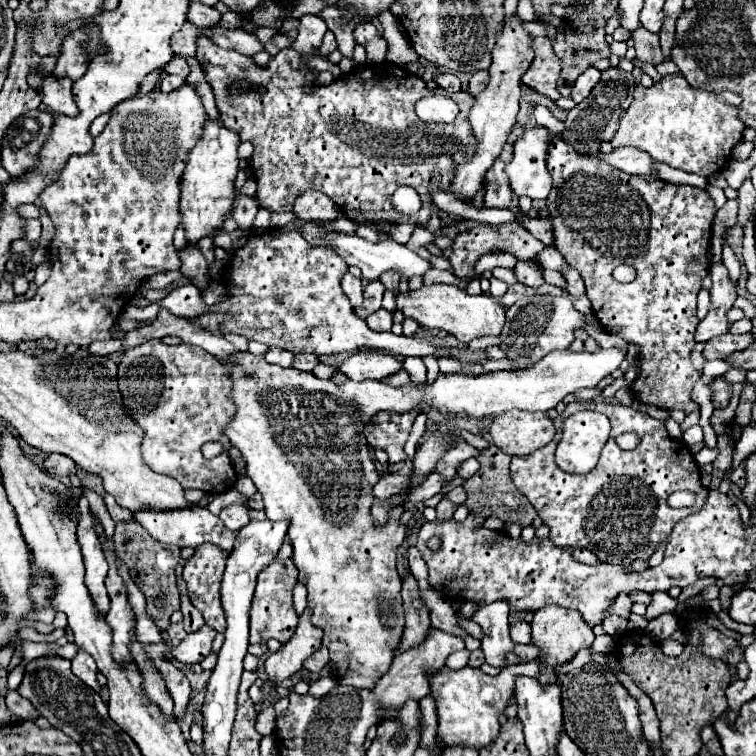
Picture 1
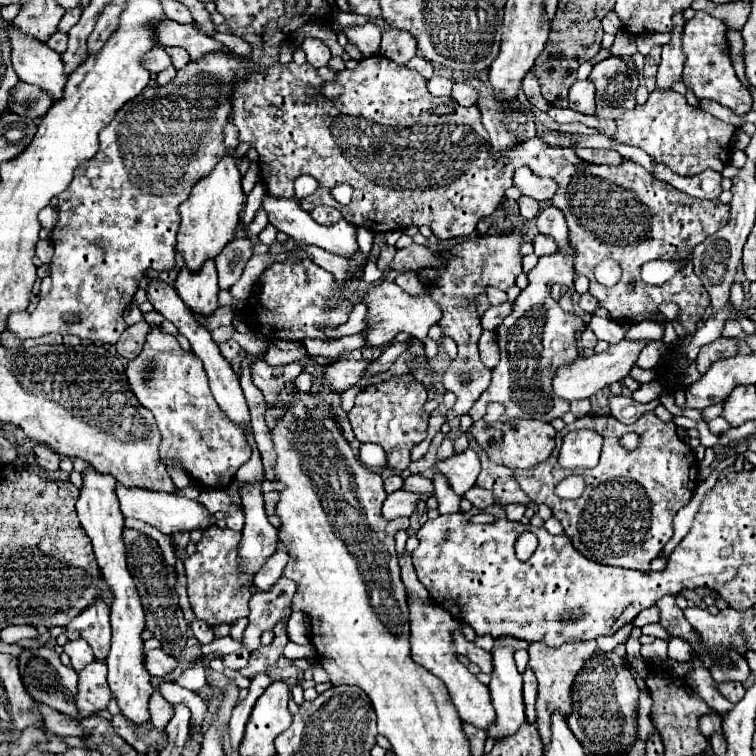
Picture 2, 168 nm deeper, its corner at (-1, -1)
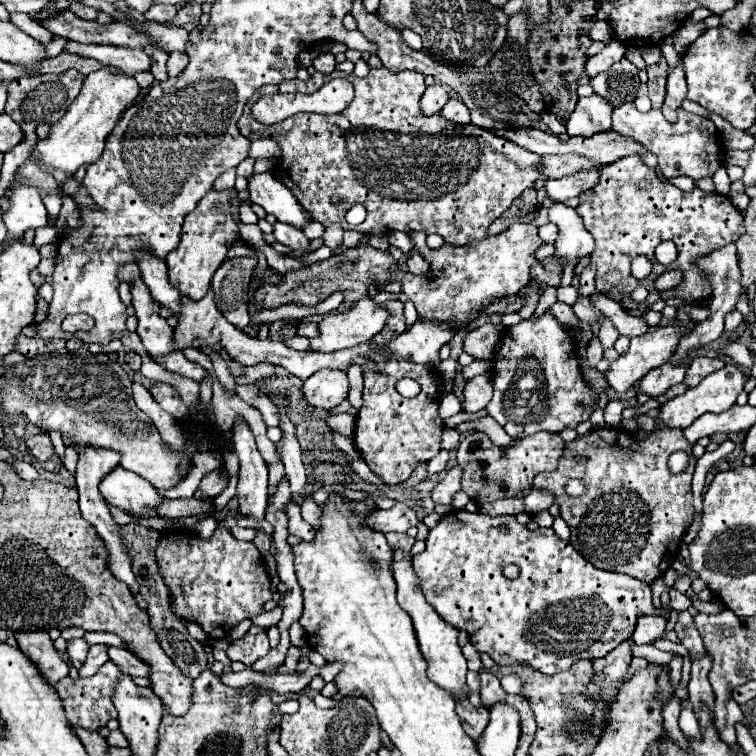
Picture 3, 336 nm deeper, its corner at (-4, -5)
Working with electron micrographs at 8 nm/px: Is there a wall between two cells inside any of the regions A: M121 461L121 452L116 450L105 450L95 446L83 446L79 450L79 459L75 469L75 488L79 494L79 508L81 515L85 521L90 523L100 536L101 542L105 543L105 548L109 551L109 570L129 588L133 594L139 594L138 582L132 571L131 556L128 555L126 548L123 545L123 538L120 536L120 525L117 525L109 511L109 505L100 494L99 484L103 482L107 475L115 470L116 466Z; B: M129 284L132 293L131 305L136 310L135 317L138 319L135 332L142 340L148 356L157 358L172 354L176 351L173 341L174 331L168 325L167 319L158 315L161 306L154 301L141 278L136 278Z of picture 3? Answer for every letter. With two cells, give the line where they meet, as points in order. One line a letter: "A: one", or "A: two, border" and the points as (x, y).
A: one
B: one

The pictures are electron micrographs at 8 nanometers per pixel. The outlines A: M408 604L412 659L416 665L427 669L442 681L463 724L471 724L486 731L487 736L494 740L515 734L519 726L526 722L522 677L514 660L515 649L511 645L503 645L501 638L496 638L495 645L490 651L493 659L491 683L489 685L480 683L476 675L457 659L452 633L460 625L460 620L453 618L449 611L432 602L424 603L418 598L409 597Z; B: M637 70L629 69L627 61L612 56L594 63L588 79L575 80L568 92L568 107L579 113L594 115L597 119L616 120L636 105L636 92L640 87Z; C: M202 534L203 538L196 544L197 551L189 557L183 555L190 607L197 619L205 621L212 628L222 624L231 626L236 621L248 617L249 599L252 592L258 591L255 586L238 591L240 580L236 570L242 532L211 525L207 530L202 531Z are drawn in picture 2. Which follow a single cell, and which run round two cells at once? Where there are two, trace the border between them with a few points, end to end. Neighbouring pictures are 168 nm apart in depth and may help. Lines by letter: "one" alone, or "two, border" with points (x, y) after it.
A: two, border (488, 685), (495, 718), (486, 730)
B: two, border (588, 79), (595, 89), (594, 114)
C: one

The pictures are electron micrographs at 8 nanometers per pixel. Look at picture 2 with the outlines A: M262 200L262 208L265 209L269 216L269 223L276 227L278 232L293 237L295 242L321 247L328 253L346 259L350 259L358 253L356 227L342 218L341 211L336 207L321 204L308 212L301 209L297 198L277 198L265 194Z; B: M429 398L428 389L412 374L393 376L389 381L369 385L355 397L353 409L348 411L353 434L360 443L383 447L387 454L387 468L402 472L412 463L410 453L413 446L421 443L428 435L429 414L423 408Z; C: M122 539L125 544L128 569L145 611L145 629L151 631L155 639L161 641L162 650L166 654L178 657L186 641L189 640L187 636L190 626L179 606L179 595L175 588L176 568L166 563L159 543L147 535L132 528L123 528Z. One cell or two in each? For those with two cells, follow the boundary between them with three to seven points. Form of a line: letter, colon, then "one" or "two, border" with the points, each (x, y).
A: two, border (310, 212), (309, 214), (319, 223), (330, 224), (342, 218)
B: one
C: one

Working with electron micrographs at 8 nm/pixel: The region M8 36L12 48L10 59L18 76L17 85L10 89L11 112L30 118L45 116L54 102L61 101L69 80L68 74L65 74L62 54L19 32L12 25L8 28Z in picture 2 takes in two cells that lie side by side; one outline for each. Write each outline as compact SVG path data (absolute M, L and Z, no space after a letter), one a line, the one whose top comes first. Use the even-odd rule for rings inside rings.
M12 25L8 28L8 36L12 48L10 59L18 80L40 87L54 102L61 101L69 80L68 74L65 74L62 54L49 48L45 43L19 32Z
M18 80L10 89L11 112L30 118L42 117L54 105L51 96L46 95L40 87Z

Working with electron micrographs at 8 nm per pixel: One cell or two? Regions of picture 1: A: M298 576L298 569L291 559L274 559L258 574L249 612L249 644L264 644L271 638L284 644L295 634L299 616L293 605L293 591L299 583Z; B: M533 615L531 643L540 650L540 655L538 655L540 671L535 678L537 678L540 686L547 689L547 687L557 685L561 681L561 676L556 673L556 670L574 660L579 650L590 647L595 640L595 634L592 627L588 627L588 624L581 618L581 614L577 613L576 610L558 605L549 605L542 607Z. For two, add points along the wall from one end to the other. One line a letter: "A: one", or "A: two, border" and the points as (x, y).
A: one
B: one

